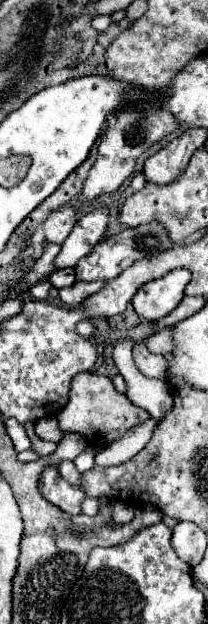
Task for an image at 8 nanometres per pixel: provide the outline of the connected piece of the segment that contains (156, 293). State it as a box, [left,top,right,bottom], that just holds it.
[132,269,190,321]

